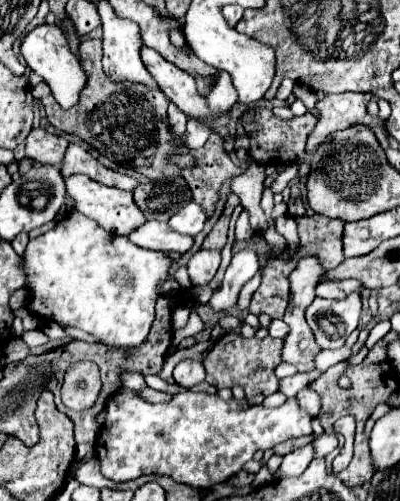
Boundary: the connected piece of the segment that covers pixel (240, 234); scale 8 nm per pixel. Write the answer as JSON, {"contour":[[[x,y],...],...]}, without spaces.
{"contour":[[[243,210],[241,216],[237,218],[237,224],[235,224],[235,238],[237,240],[249,240],[253,234],[255,234],[255,230],[249,226],[249,212]]]}

